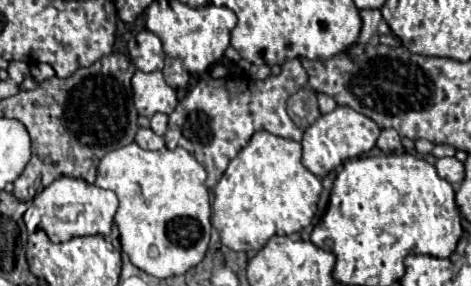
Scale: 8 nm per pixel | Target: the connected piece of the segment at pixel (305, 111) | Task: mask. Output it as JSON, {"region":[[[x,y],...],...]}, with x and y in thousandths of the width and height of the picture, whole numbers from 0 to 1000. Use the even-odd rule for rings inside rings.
{"region":[[[650,304],[637,311],[628,332],[620,332],[611,346],[611,402],[628,444],[650,458],[679,409],[671,332],[662,318],[654,318]]]}

